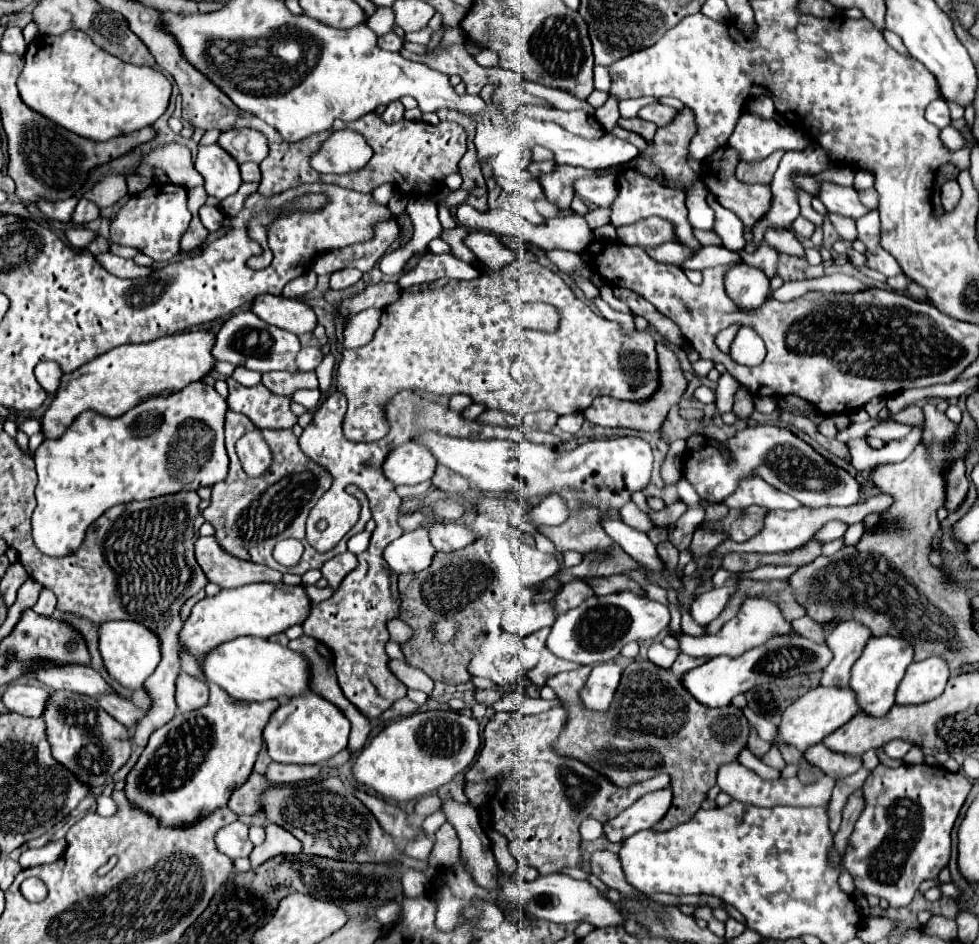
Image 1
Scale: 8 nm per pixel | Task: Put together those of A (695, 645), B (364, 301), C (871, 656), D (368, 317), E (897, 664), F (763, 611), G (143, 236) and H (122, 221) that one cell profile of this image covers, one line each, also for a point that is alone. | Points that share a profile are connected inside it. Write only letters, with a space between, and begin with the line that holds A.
A F
B
C E
D
G H

